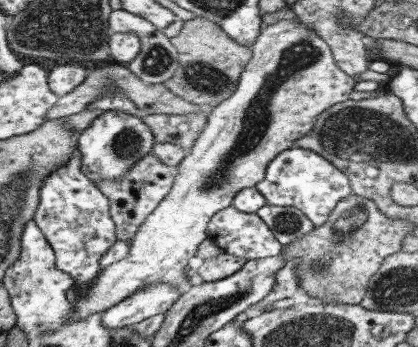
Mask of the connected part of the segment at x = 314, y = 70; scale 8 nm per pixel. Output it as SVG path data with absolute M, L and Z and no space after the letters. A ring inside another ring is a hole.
M298 18L279 19L270 26L262 26L251 50L251 59L240 75L234 94L219 102L208 114L208 124L177 166L170 192L129 241L130 251L126 258L102 268L88 290L78 291L77 302L73 302L72 321L100 315L152 283L164 282L183 291L189 260L196 255L200 243L208 238L207 226L211 216L228 208L239 190L256 186L265 177L268 163L283 150L292 148L294 141L309 134L321 112L348 100L357 84L354 77L338 68L327 42Z

